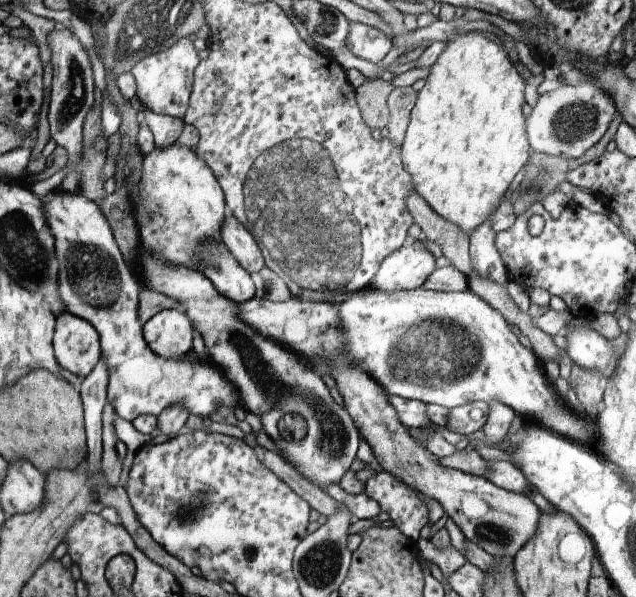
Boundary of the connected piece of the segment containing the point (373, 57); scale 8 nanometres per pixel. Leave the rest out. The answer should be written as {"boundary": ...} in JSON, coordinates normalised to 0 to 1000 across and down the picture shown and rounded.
{"boundary":[[[550,35],[544,79],[558,94],[596,107],[608,94],[615,77],[612,64],[593,45]]]}

